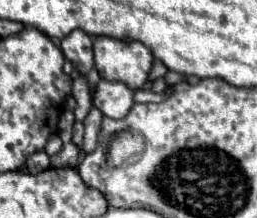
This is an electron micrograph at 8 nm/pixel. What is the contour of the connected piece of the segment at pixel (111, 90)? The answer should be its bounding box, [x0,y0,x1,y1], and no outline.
[93,79,133,119]

